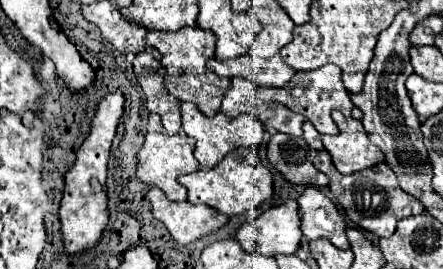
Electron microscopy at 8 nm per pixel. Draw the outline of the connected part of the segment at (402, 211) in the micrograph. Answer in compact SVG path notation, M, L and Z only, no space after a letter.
M321 150L321 152L315 154L313 164L323 174L329 176L329 190L333 192L333 196L337 198L337 202L341 204L341 208L345 210L349 220L353 220L357 226L361 226L367 232L373 232L379 238L391 236L393 230L395 230L395 224L401 218L409 218L409 216L425 212L423 204L417 198L413 198L413 196L409 196L407 192L401 190L401 186L397 182L397 176L393 174L393 170L385 162L381 162L377 166L371 166L369 170L361 170L357 174L351 174L351 176L343 176L343 174L337 174L329 152Z

